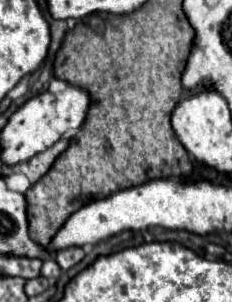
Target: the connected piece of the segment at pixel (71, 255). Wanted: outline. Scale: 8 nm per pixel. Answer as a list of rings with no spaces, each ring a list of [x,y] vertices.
[[[69,247],[69,249],[63,249],[63,251],[59,251],[57,255],[55,255],[55,261],[59,263],[59,267],[63,269],[63,271],[67,271],[67,269],[71,269],[73,265],[77,265],[81,259],[83,259],[83,249],[81,247]]]

